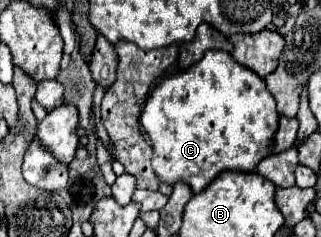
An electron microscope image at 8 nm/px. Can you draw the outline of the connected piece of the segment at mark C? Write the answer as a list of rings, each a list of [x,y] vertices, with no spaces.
[[[206,51],[196,65],[162,79],[154,87],[144,105],[140,125],[148,133],[154,149],[152,169],[156,177],[170,185],[184,181],[190,185],[192,193],[200,193],[222,171],[254,171],[256,165],[270,155],[270,145],[274,145],[274,133],[278,129],[278,117],[276,101],[266,89],[264,79],[238,65],[230,53]]]

